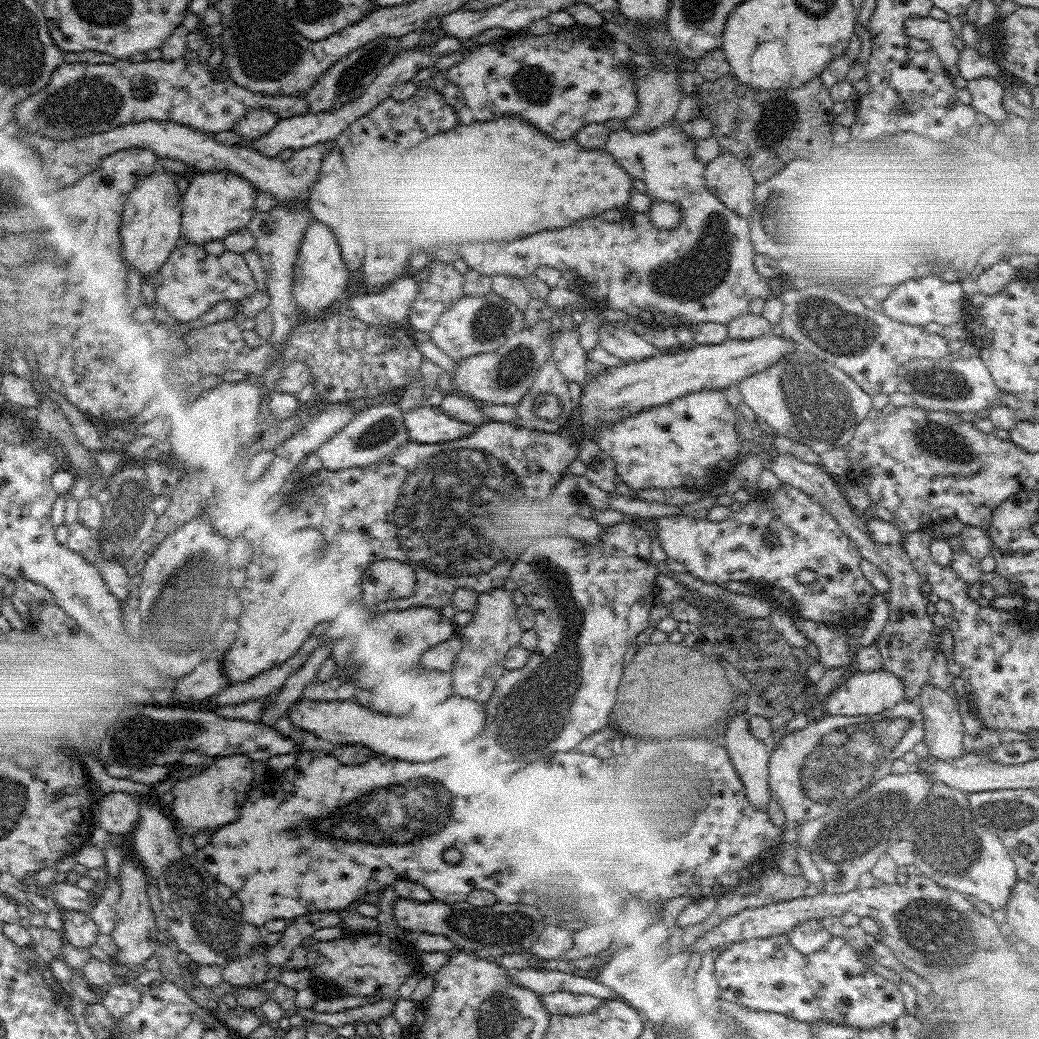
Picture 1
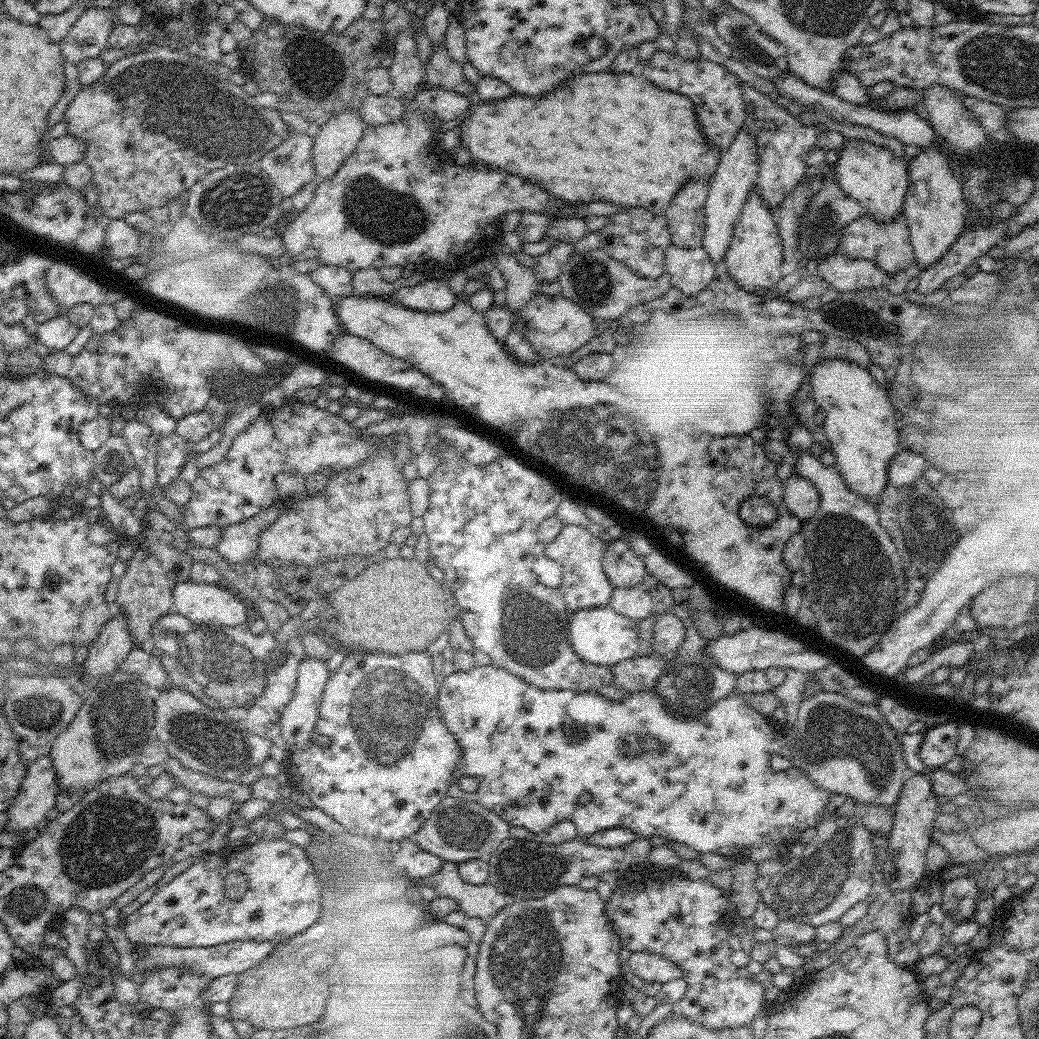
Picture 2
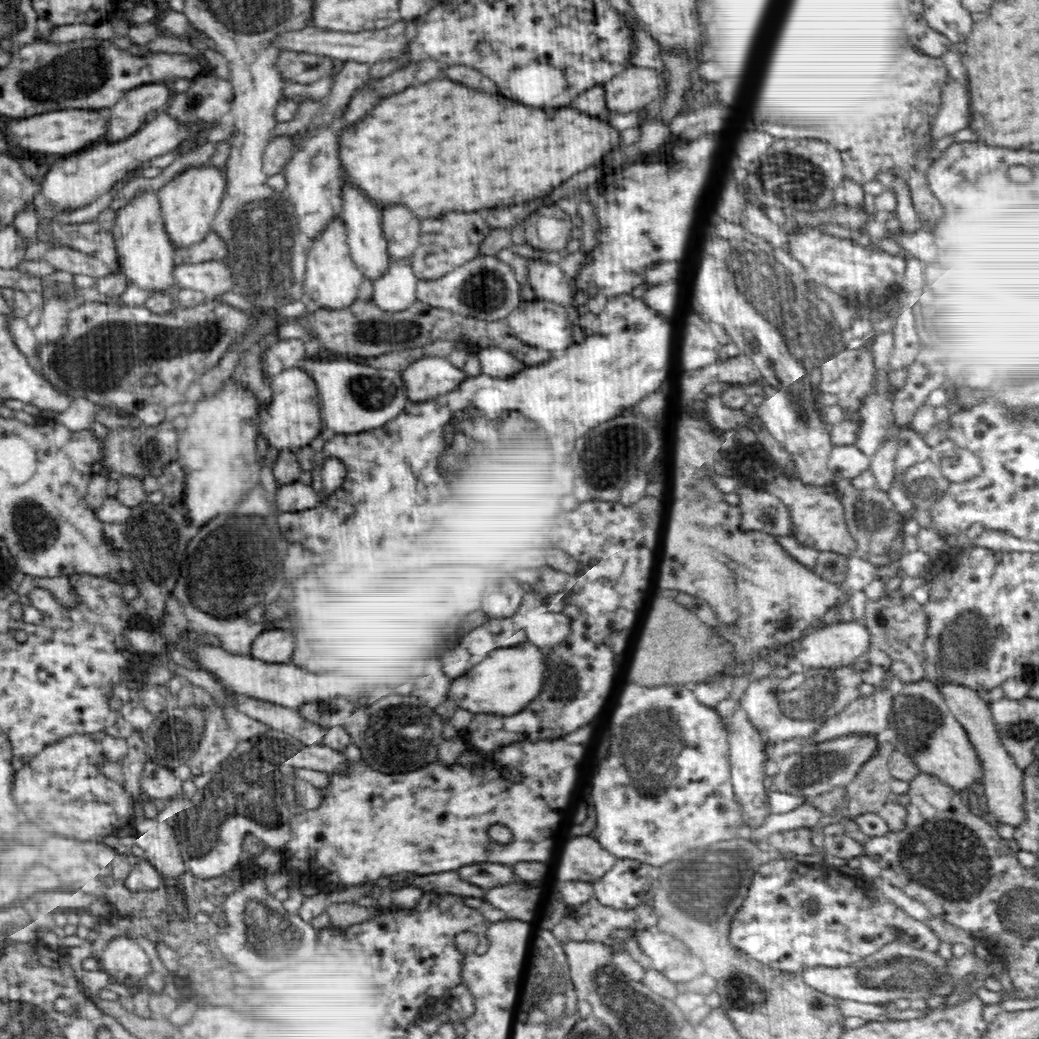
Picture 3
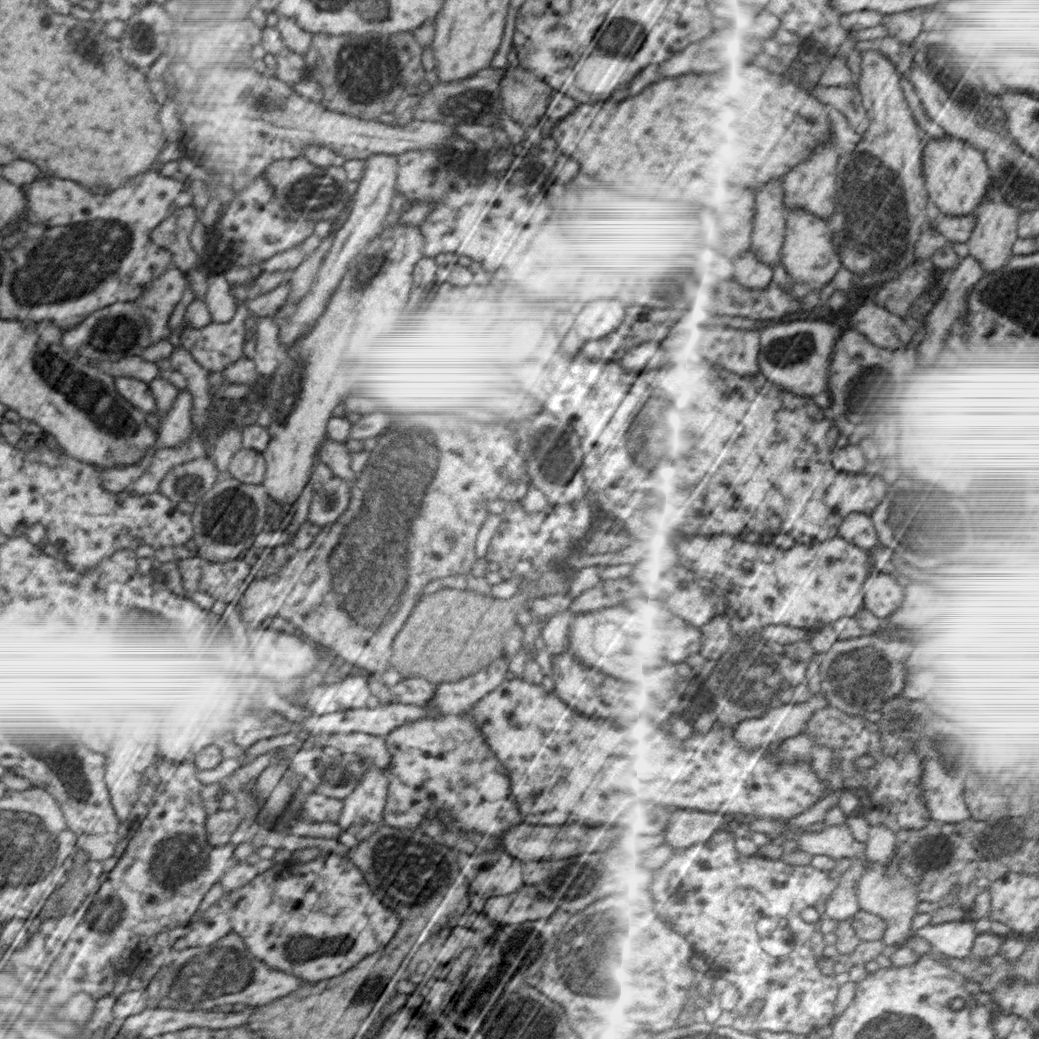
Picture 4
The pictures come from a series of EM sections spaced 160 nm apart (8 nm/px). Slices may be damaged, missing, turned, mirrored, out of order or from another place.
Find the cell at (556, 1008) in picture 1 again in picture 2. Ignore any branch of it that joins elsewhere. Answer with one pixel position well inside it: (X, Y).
(437, 935)

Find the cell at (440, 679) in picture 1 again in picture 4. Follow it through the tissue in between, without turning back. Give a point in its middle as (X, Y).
(690, 603)

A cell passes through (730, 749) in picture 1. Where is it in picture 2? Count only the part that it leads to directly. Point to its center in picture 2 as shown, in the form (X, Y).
(299, 721)

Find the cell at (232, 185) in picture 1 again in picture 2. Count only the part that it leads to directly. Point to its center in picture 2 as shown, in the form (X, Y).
(879, 180)

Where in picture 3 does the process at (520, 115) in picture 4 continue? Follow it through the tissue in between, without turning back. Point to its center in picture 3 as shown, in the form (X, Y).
(633, 89)

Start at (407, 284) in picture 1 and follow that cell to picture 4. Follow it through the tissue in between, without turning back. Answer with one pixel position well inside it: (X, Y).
(751, 274)

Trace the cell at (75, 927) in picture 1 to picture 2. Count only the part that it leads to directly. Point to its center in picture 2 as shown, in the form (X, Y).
(959, 899)

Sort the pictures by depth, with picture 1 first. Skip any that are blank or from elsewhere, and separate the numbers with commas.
1, 2, 3, 4

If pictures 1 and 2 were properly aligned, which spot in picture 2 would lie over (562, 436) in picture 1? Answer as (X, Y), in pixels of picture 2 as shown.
(497, 379)

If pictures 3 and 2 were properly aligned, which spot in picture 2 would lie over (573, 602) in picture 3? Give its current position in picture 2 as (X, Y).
(517, 562)

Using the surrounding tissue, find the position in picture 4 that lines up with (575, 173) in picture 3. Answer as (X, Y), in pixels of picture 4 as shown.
(566, 156)

